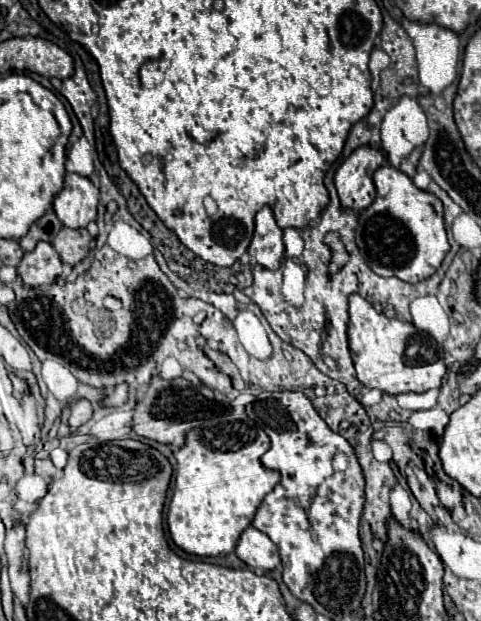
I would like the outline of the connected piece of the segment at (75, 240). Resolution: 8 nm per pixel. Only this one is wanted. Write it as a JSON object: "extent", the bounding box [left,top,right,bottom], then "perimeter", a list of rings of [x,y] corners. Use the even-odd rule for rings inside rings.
{"extent":[52,226,92,266],"perimeter":[[[64,226],[56,234],[52,246],[60,254],[62,262],[74,266],[76,262],[80,262],[80,260],[84,260],[88,256],[88,252],[90,252],[90,240],[92,240],[92,236],[88,234],[86,228],[72,230],[72,228]]]}

